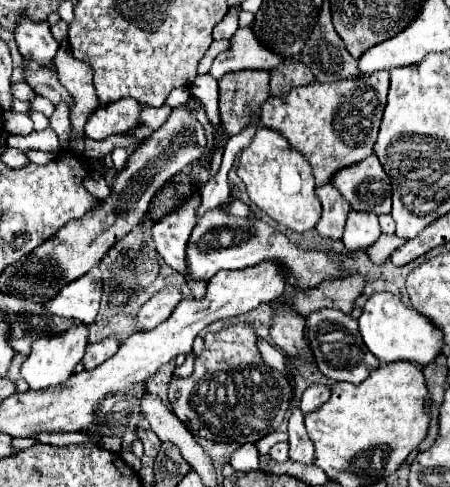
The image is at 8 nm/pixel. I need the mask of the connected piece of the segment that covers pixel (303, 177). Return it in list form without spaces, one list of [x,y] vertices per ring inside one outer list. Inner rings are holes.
[[[259,126],[253,142],[241,152],[239,178],[245,182],[251,202],[293,232],[313,230],[317,218],[321,218],[321,202],[315,196],[311,166],[279,132]]]

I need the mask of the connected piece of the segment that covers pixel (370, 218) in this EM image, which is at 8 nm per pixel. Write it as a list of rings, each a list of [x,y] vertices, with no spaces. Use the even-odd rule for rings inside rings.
[[[351,210],[349,218],[347,218],[345,234],[341,238],[347,250],[365,250],[373,242],[377,242],[379,236],[381,236],[381,228],[379,228],[379,220],[373,212]]]

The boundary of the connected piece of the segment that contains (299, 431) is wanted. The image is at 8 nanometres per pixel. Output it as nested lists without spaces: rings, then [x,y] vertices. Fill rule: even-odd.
[[[295,396],[291,400],[291,408],[289,408],[289,456],[295,462],[315,466],[313,442],[307,436],[307,430],[303,424],[303,414],[301,414],[299,406],[295,404]]]

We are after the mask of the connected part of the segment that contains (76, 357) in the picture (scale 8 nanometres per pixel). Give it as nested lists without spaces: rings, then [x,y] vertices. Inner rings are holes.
[[[79,324],[53,338],[39,338],[33,342],[33,350],[29,358],[21,364],[21,378],[33,390],[47,390],[53,386],[61,386],[73,376],[75,366],[81,362],[85,354],[85,346],[87,346],[87,326],[85,324]]]

